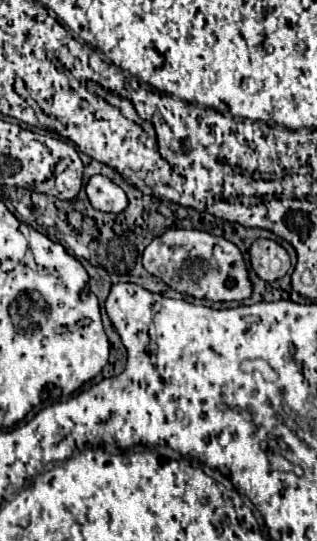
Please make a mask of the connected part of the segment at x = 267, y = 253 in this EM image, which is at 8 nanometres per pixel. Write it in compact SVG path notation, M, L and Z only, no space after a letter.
M258 238L252 244L250 260L256 274L266 282L274 282L290 270L290 254L270 238Z

